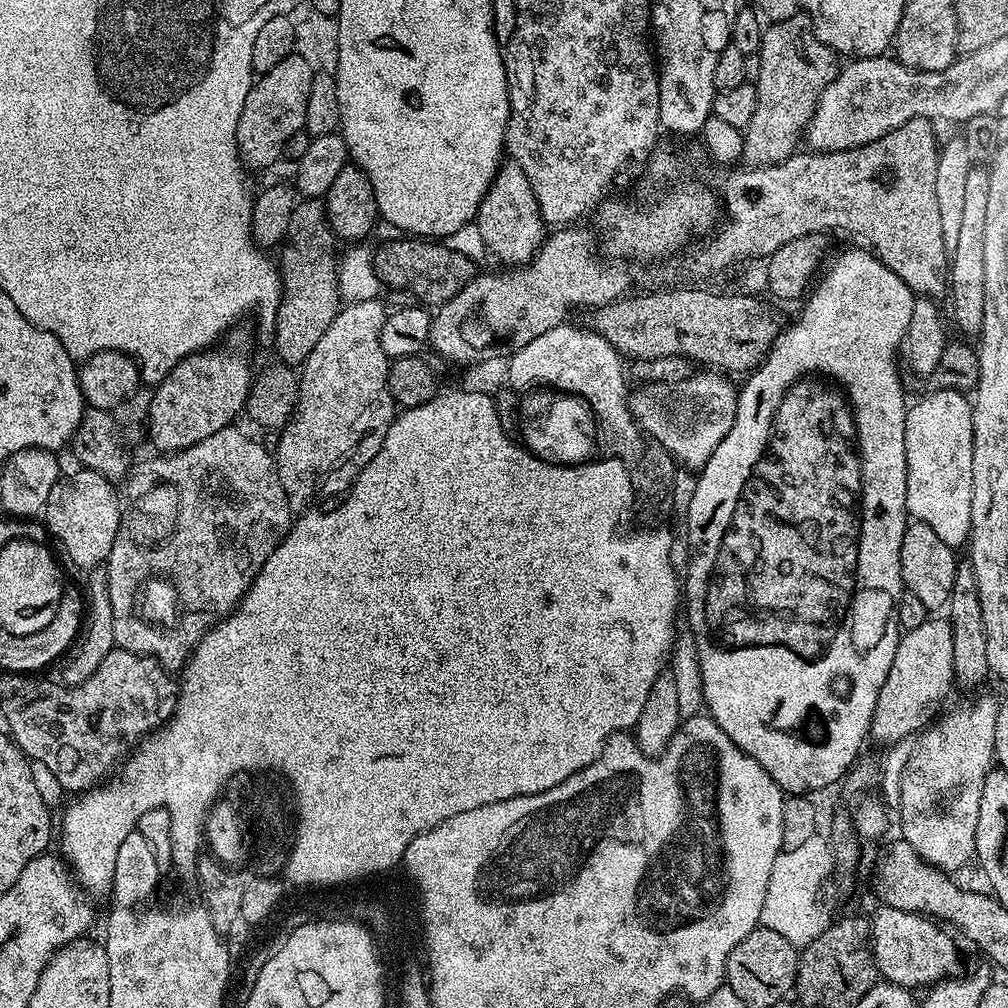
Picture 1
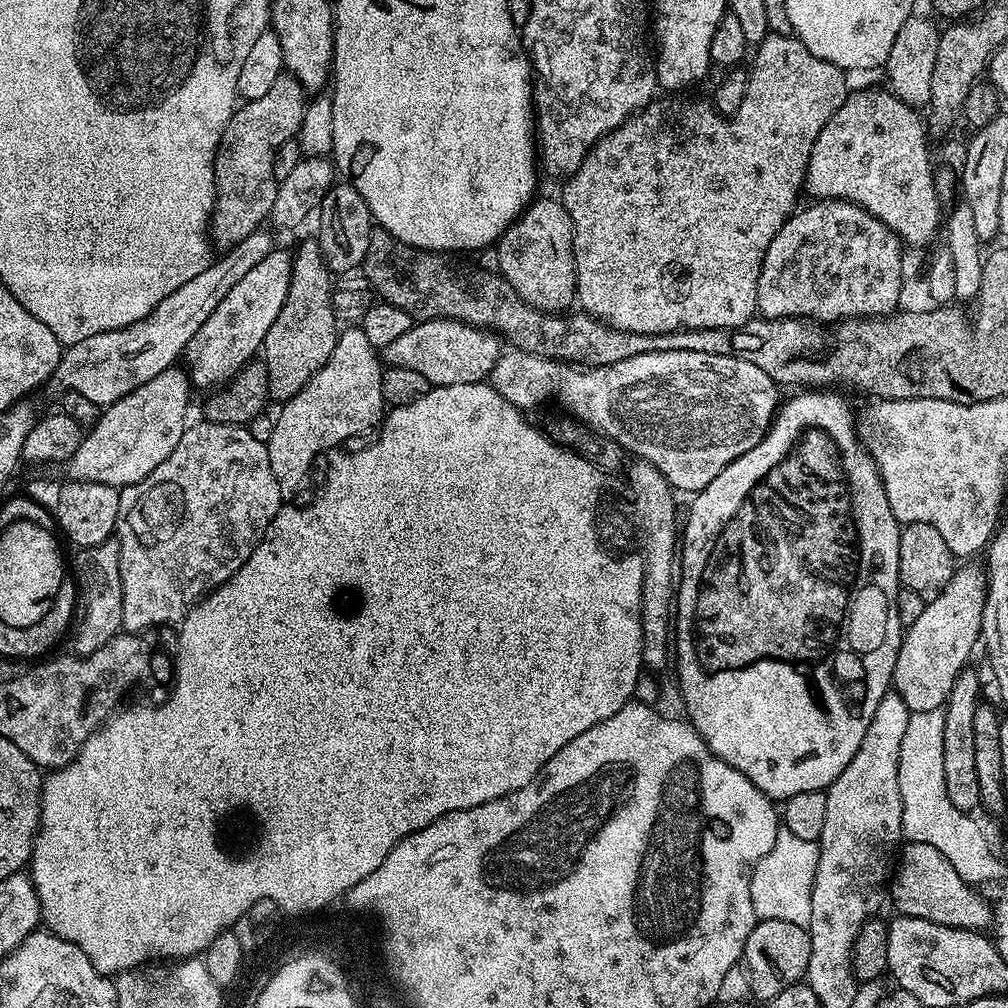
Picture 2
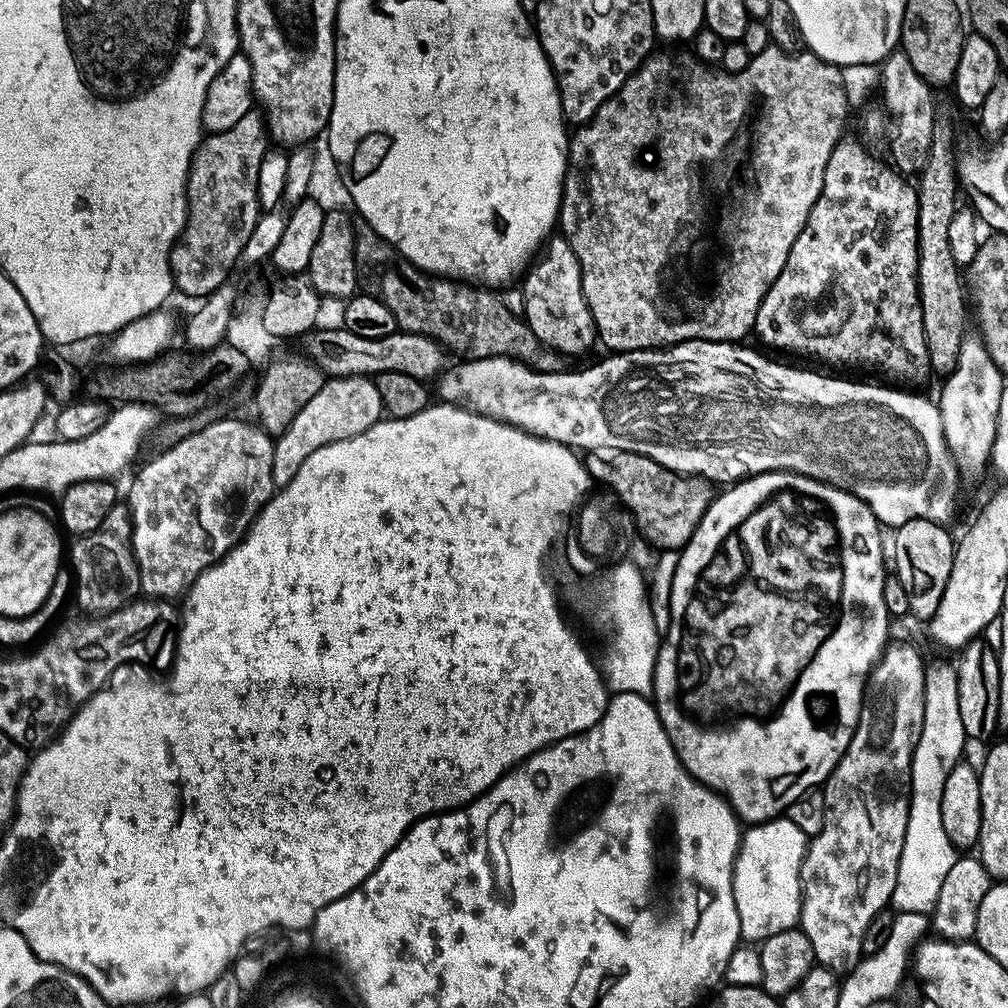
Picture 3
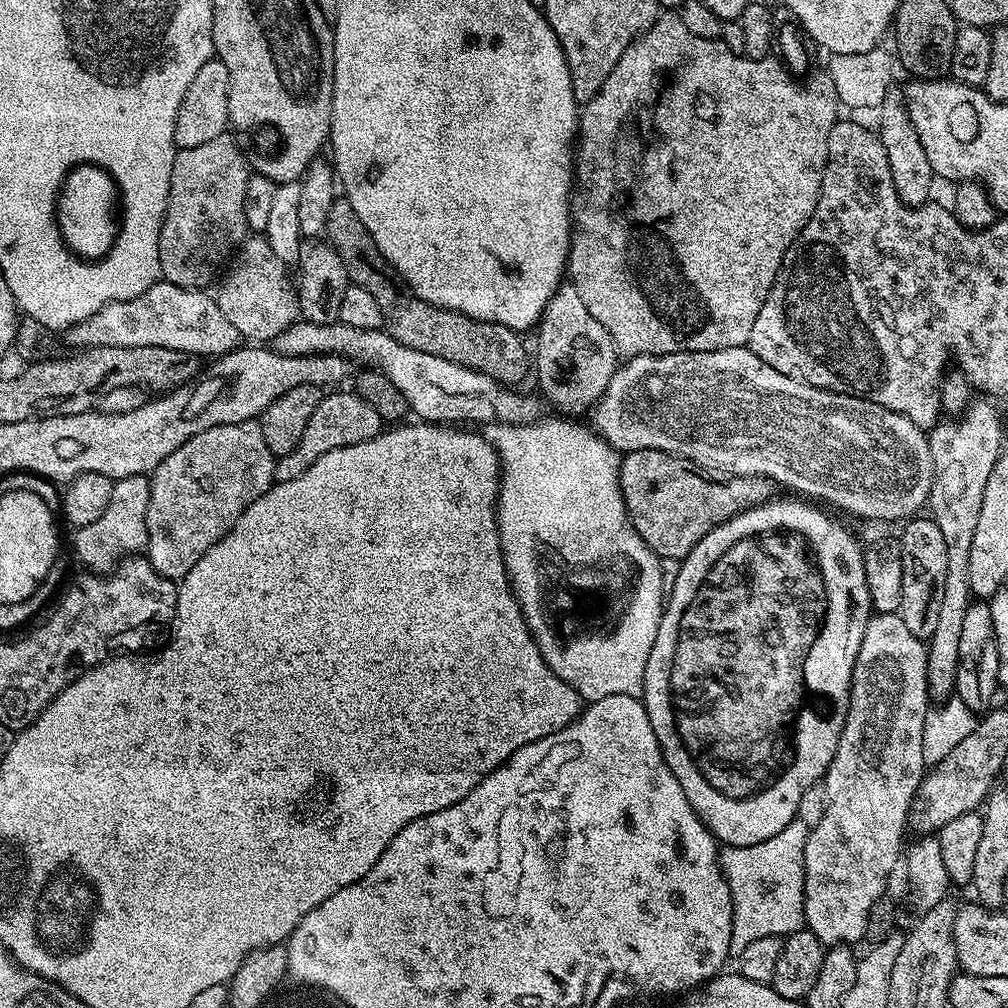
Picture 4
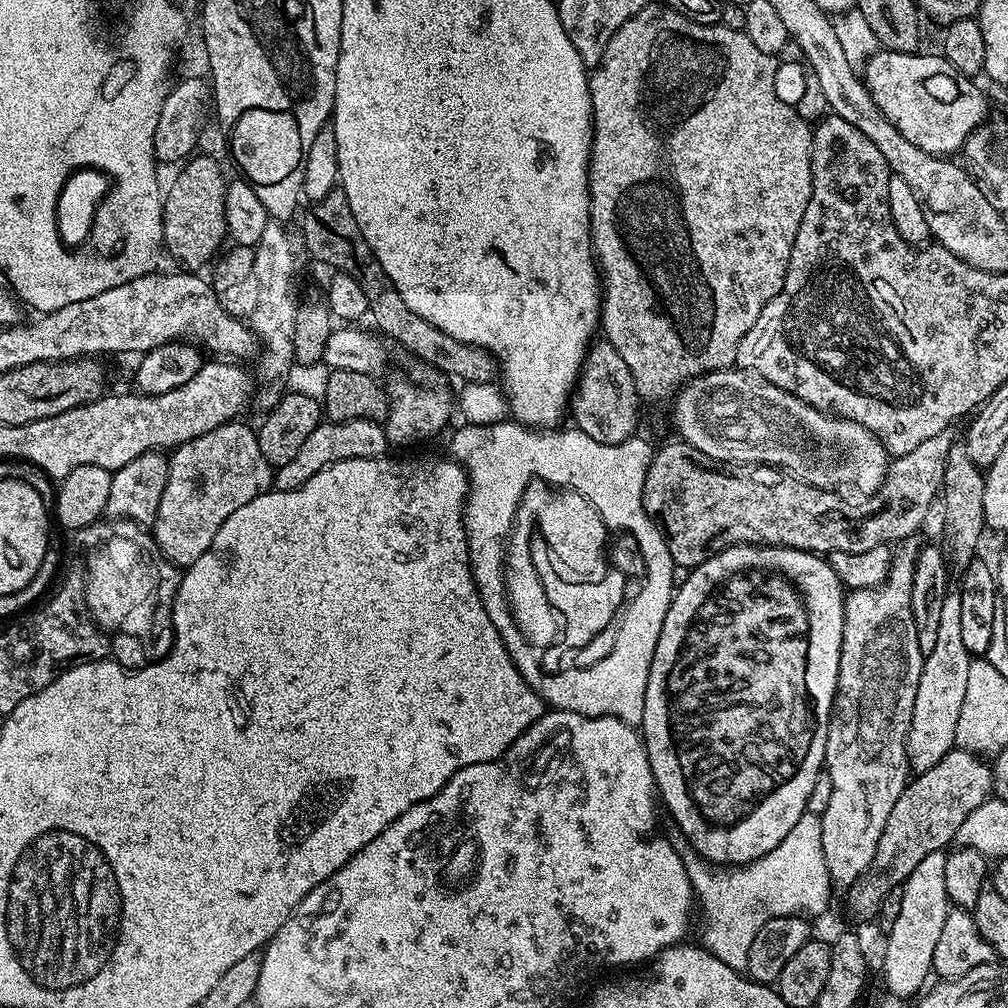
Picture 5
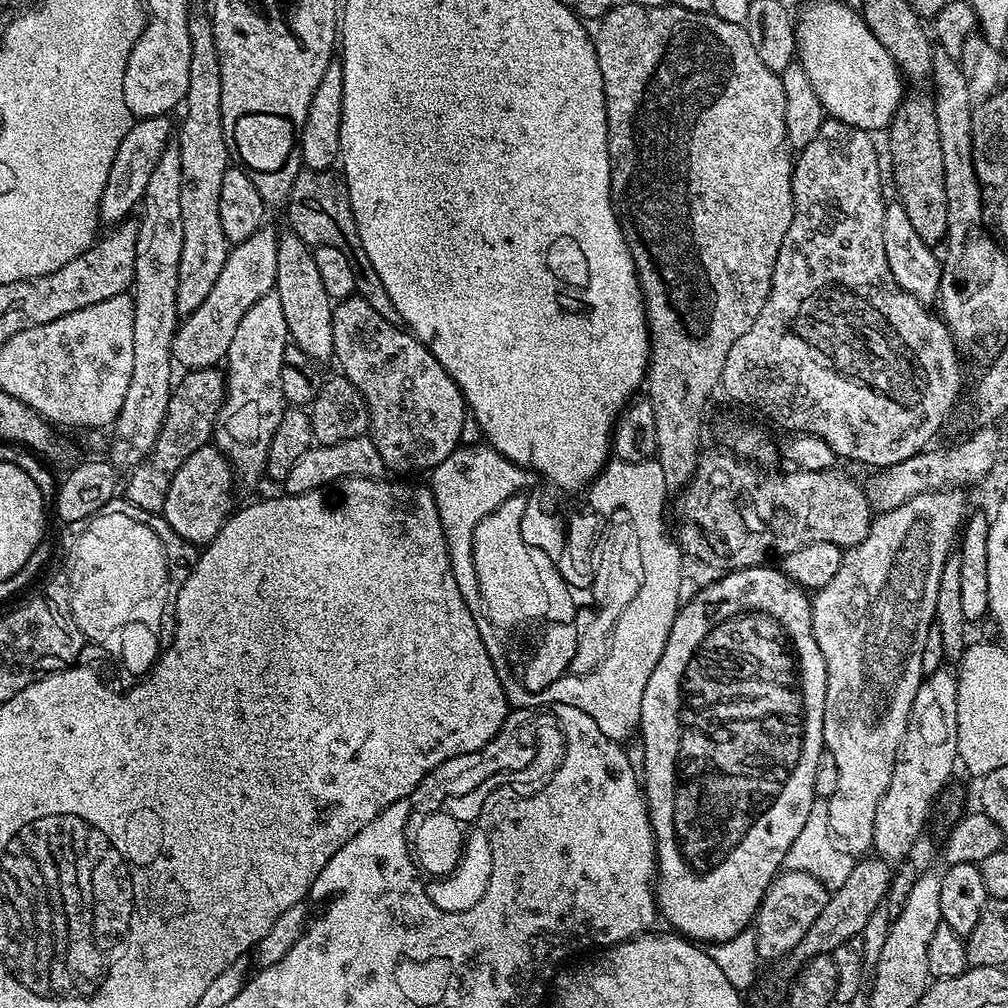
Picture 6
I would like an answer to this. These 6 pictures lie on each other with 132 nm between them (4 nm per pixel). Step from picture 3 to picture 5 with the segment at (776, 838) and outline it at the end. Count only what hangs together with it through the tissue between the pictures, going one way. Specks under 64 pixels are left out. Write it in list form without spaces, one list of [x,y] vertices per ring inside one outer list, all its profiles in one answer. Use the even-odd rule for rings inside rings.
[[[804,812],[794,830],[761,860],[739,866],[717,866],[704,859],[685,842],[680,857],[694,889],[698,908],[704,911],[703,947],[714,958],[722,958],[726,966],[744,972],[750,958],[750,945],[758,930],[779,916],[820,916],[832,900],[834,885],[826,870],[826,854],[822,854],[822,822],[815,812]]]

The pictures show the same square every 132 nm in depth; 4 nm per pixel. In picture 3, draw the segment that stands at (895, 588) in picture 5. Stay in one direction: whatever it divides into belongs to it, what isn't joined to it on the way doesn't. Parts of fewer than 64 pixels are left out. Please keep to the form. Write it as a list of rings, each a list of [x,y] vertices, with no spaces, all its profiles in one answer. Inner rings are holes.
[[[889,643],[884,652],[880,655],[876,665],[872,668],[872,673],[868,676],[868,682],[864,685],[864,705],[858,718],[858,726],[850,738],[850,746],[846,754],[834,766],[834,770],[829,774],[828,779],[822,785],[822,791],[826,798],[826,826],[816,836],[811,837],[808,842],[808,849],[802,862],[800,871],[800,889],[802,890],[802,906],[800,907],[800,931],[810,938],[810,946],[814,946],[816,964],[822,968],[829,968],[831,972],[837,974],[847,974],[851,971],[861,957],[865,955],[864,935],[870,926],[870,922],[878,913],[885,911],[889,907],[894,886],[898,878],[898,862],[902,858],[902,842],[906,842],[906,822],[908,821],[908,811],[910,810],[910,798],[912,797],[912,783],[910,782],[910,770],[912,769],[912,755],[914,746],[922,734],[922,718],[924,717],[924,677],[926,669],[920,661],[920,652],[912,644]]]

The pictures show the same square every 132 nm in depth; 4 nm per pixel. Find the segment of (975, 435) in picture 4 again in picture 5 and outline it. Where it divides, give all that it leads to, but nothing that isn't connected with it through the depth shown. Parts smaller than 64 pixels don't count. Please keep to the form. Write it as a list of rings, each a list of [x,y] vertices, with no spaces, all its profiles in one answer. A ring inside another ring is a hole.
[[[949,590],[944,595],[942,614],[938,614],[938,638],[934,641],[934,650],[927,652],[924,665],[918,678],[918,694],[914,694],[914,714],[908,731],[908,767],[913,773],[930,770],[953,748],[956,743],[958,713],[962,710],[962,698],[966,694],[966,670],[970,670],[973,657],[962,642],[962,602],[959,591]]]

